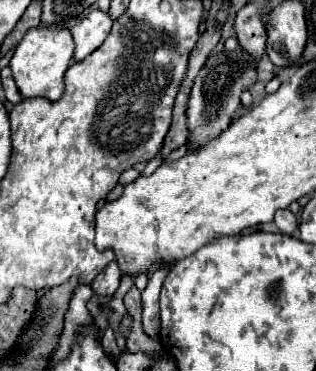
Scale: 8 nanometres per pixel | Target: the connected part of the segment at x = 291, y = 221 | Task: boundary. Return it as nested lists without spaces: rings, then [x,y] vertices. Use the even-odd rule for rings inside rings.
[[[279,209],[275,213],[275,225],[281,229],[285,235],[293,235],[297,231],[297,219],[289,209]]]

